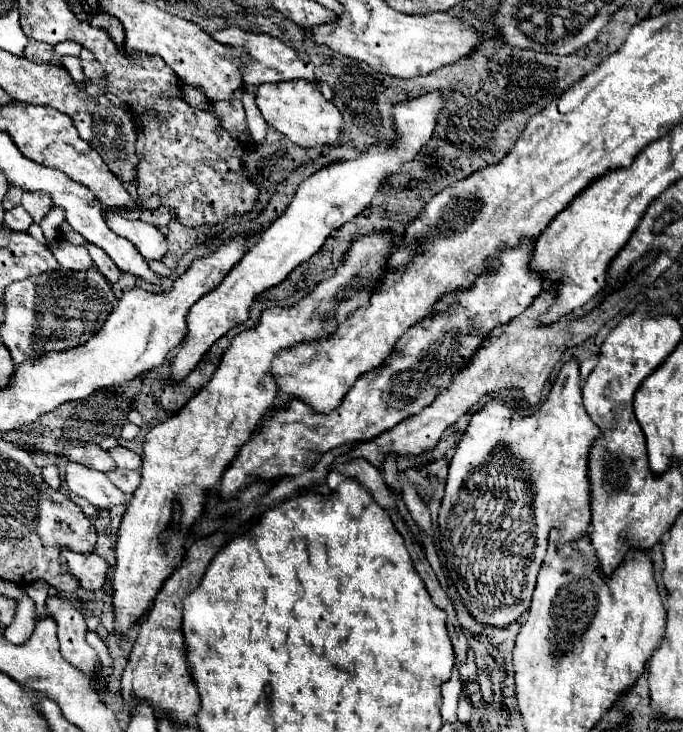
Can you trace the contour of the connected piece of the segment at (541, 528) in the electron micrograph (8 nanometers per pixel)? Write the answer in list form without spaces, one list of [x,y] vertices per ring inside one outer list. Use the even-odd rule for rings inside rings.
[[[576,359],[562,365],[552,391],[540,409],[526,411],[520,401],[492,399],[480,411],[472,413],[470,425],[450,461],[438,523],[446,569],[454,579],[462,601],[478,621],[504,627],[520,619],[530,605],[536,577],[546,555],[550,529],[562,527],[570,535],[568,541],[574,541],[574,537],[588,529],[592,521],[588,457],[592,443],[600,435],[600,429],[582,405],[580,363]]]

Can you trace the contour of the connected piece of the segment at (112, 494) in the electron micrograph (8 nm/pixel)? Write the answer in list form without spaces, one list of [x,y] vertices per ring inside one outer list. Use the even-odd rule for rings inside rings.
[[[64,461],[64,479],[72,493],[88,499],[100,509],[128,501],[128,497],[120,489],[116,489],[114,483],[110,483],[106,473],[94,471],[86,465]]]

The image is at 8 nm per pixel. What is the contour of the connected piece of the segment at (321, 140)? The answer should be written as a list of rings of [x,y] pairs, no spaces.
[[[296,79],[284,83],[264,83],[256,89],[256,105],[268,125],[284,133],[292,143],[300,147],[338,145],[338,135],[344,127],[342,113],[332,101],[322,97],[316,81]]]

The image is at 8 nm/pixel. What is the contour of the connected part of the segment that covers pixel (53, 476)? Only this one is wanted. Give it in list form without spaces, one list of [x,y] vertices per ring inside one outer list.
[[[48,465],[42,469],[42,477],[44,481],[52,487],[52,489],[60,489],[62,481],[60,481],[60,473],[58,473],[58,467],[56,465]]]

